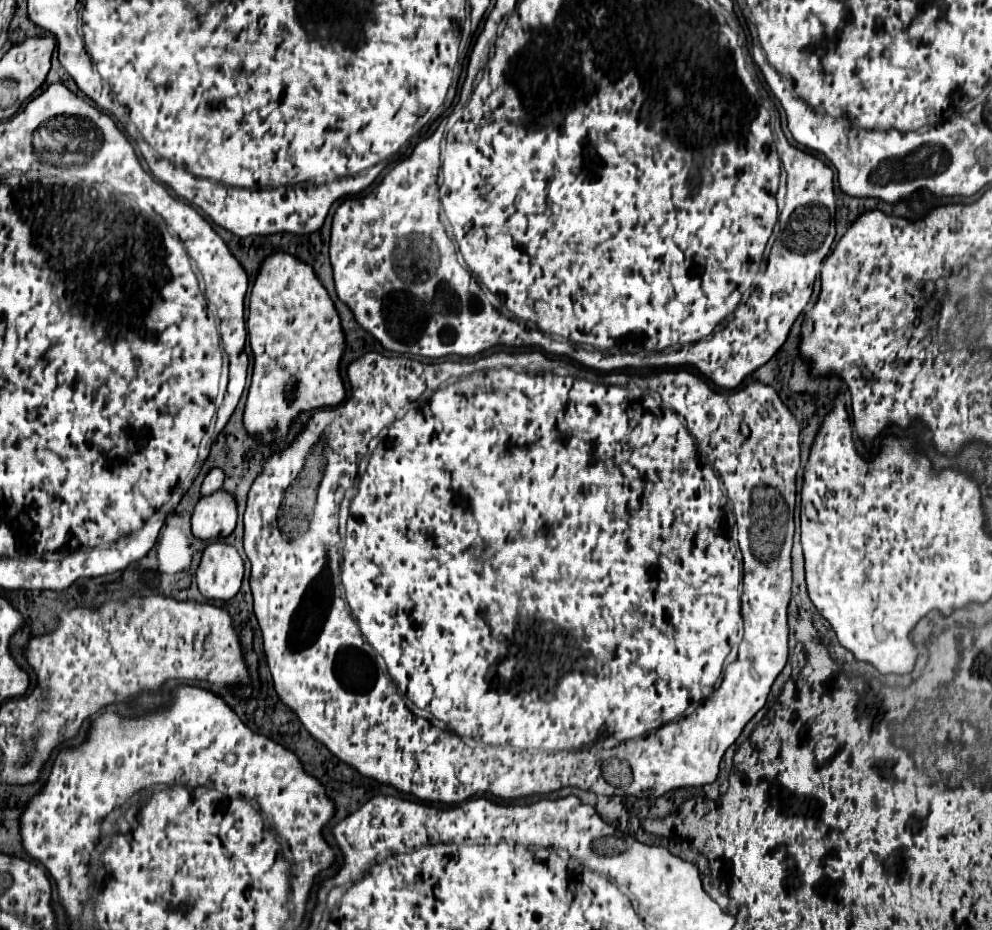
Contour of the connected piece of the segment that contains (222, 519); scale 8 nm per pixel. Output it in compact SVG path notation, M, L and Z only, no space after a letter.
M226 491L200 497L192 513L192 533L200 541L226 539L236 527L236 501Z

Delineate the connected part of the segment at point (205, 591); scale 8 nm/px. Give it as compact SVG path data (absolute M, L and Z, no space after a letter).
M210 543L204 549L196 581L200 593L210 601L228 601L240 591L244 563L238 551L226 543Z

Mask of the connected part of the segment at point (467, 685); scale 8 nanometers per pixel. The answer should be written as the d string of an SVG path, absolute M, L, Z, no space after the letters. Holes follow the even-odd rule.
M501 351L501 352L496 352L496 353L492 353L492 354L489 354L489 355L485 355L485 356L483 356L483 357L481 357L481 358L480 358L480 359L478 359L478 360L474 360L474 361L469 361L469 360L465 360L465 362L461 362L461 361L450 361L450 360L447 360L447 361L443 361L443 363L440 363L440 364L439 364L439 363L435 363L435 365L433 365L433 364L430 364L430 363L420 363L420 361L416 361L416 359L408 359L408 357L384 357L384 355L378 355L378 353L366 353L366 355L364 355L364 357L360 357L360 359L356 359L356 361L354 361L354 363L352 363L352 365L350 365L350 367L348 367L348 379L350 379L350 385L352 385L352 397L350 397L350 399L348 399L348 401L346 401L346 403L344 403L344 405L342 405L342 407L336 407L336 409L320 409L320 411L316 411L316 413L314 413L314 415L312 415L312 419L310 419L310 423L308 423L308 427L306 427L306 429L304 429L304 431L302 431L302 435L298 435L298 437L296 437L296 439L294 439L294 443L290 443L290 447L288 447L288 449L284 449L284 451L282 451L282 453L276 453L276 455L272 455L272 457L270 457L270 459L268 459L268 461L266 461L266 463L264 463L264 471L262 471L262 475L260 475L260 477L256 477L256 481L254 481L254 485L252 485L252 489L250 489L250 493L248 493L248 507L246 507L246 513L244 513L244 551L246 551L246 555L248 555L248 559L250 559L250 563L252 563L252 573L250 573L250 589L252 589L252 595L254 595L254 613L256 613L256 617L258 617L258 623L260 623L260 629L262 629L262 637L264 637L264 643L266 643L266 649L264 649L264 653L266 653L266 661L268 661L268 667L270 667L270 673L272 673L272 681L274 681L274 689L276 689L276 693L278 693L278 697L280 697L280 701L282 701L282 703L284 703L284 705L286 705L286 707L290 707L290 709L292 709L292 711L294 711L294 713L296 713L296 715L298 715L298 717L300 717L300 719L302 719L302 725L304 725L304 727L306 727L306 729L308 729L308 731L310 731L310 735L312 735L312 737L314 737L314 739L318 739L318 741L322 741L322 743L324 743L324 745L326 745L326 747L328 747L328 749L330 749L330 751L332 751L332 753L334 753L334 755L336 755L336 757L338 757L338 759L340 759L340 761L344 761L344 763L348 763L348 765L352 765L352 767L354 767L354 769L358 769L358 771L360 771L360 773L362 773L362 775L366 775L366 777L370 777L370 779L376 779L376 781L380 781L380 783L386 783L386 785L392 785L392 787L394 787L394 789L398 789L398 791L402 791L402 793L410 793L410 795L414 795L414 797L418 797L418 799L422 799L422 801L430 801L430 803L448 803L448 805L454 805L454 803L464 803L464 801L466 801L466 799L470 799L470 797L484 797L484 795L492 795L492 797L496 797L496 799L502 799L502 801L514 801L514 799L520 799L520 797L532 797L532 795L546 795L546 793L552 793L552 791L558 791L558 789L562 789L562 787L578 787L578 789L584 789L584 791L592 791L592 793L596 793L596 795L634 795L634 797L662 797L662 795L664 795L664 793L668 793L668 791L672 791L672 789L680 789L680 787L702 787L702 785L708 785L708 783L714 783L714 781L716 781L716 775L718 775L718 767L720 767L720 761L722 761L722 757L724 757L724 753L726 753L726 749L728 749L728 747L730 747L730 745L732 745L732 743L734 743L734 741L736 741L736 739L738 739L738 737L740 737L740 733L742 733L742 729L744 729L744 725L746 725L746 723L748 723L748 721L750 721L750 719L752 719L752 717L754 717L754 715L756 715L756 713L758 713L758 711L760 711L760 709L762 709L762 707L764 707L764 705L766 705L766 699L768 699L768 693L770 693L770 687L772 687L772 683L774 683L774 679L776 679L776 677L778 677L778 675L780 675L780 671L782 671L782 669L784 669L784 665L786 665L786 659L788 659L788 623L786 623L786 611L788 611L788 601L790 601L790 585L792 585L792 571L790 571L790 549L792 549L792 535L794 535L794 523L792 523L792 513L794 513L794 503L796 503L796 475L798 475L798 469L800 469L800 449L798 449L798 433L800 433L800 427L798 427L798 423L796 423L796 419L794 419L794 415L792 415L792 413L790 413L790 411L788 411L788 407L786 407L786 405L784 405L784 403L782 403L782 399L780 399L780 397L778 397L778 393L776 393L776 391L774 391L774 389L772 389L772 387L766 387L766 385L764 385L764 383L758 383L758 381L756 381L756 383L750 383L750 385L746 385L746 387L744 387L744 389L742 389L742 391L732 391L732 393L716 393L716 391L712 391L712 389L710 389L710 387L708 387L708 383L706 383L706 381L702 381L702 379L698 379L698 377L696 377L696 375L692 375L692 373L688 373L688 371L662 371L662 373L656 373L656 375L648 375L648 377L642 377L642 375L620 375L620 379L616 379L616 381L618 381L618 383L596 383L596 381L588 381L588 379L574 379L574 377L570 377L570 375L568 375L568 377L562 377L562 375L554 375L554 373L530 373L530 371L535 371L535 372L540 372L540 371L541 371L541 372L544 372L544 371L548 371L548 369L554 369L554 367L556 367L556 361L552 361L552 359L553 359L553 358L550 358L550 357L548 357L548 356L546 356L546 355L544 355L544 354L542 354L542 353L540 353L540 352L514 352L514 353L513 353L513 354L512 354L512 353L508 353L508 352L504 352L504 351ZM634 377L640 377L640 379L642 379L642 387L630 387L630 383L632 383L632 379L634 379ZM386 427L388 427L388 437L386 437L386 439L384 439L384 441L382 441L382 443L380 443L380 445L378 445L378 447L376 447L376 451L374 451L374 453L372 453L372 455L370 455L370 461L368 461L368 473L364 473L364 475L362 475L362 479L360 479L360 481L358 481L358 493L356 493L356 497L354 497L354 499L352 499L352 505L350 505L350 525L348 525L348 531L346 531L346 547L344 547L344 565L342 565L342 569L340 569L340 563L338 563L338 561L342 561L342 539L340 539L340 525L338 525L338 513L340 513L340 503L342 503L342 499L344 499L344 493L346 493L346 489L350 489L350 487L352 487L352 485L354 485L354 481L356 481L356 475L358 475L358 463L360 463L360 461L362 461L362 459L364 459L364 457L366 457L366 455L368 455L368 443L370 443L370 439L374 439L374 437L376 437L376 435L378 435L378 433L380 433L380 431L382 431L382 429L386 429ZM318 443L324 443L324 445L326 445L326 469L324 469L324 477L322 477L322 481L320 481L320 487L318 487L318 497L316 497L316 507L314 507L314 513L312 513L312 519L310 519L310 523L308 523L308 529L306 529L306 531L304 531L304 533L302 533L302 535L298 535L298 537L294 537L294 539L290 539L290 537L286 537L286 535L284 535L284 533L282 533L282 531L280 531L280 527L278 527L278 523L276 523L276 521L278 521L278 509L280 509L280 503L282 503L282 497L284 497L284 491L286 491L286 489L288 489L288 487L290 487L290 485L292 485L292 481L296 481L296 479L298 479L298 477L300 477L300 473L302 473L302 471L304 471L304 463L306 463L306 457L308 457L308 455L310 455L310 451L312 451L312 449L314 449L314 445L318 445ZM731 524L732 524L732 525L733 525L733 524L735 524L735 525L736 525L736 526L737 526L737 528L738 528L738 539L737 539L737 542L738 542L738 546L739 546L739 549L740 549L740 551L741 551L741 553L742 553L742 563L744 563L744 591L742 591L742 613L741 613L741 598L740 598L740 583L742 583L742 571L740 571L740 561L738 561L738 559L736 559L736 545L734 545L734 543L732 543L732 539L730 539L730 526L731 526ZM342 583L344 583L344 587L346 587L346 601L348 601L348 605L350 605L350 611L352 611L352 615L354 615L354 617L352 617L352 615L350 615L350 613L348 613L348 605L346 605L346 601L344 601L344 597L342 597L342 595L340 595L340 593L344 593L344 587L342 587ZM742 617L743 617L743 621L744 621L744 636L743 636L743 637L742 637L742 641L740 641L740 640L741 640L741 638L740 638L740 636L739 636L739 633L740 633L740 625L742 625ZM362 635L364 635L364 637L366 637L366 639L368 639L368 643L370 643L370 645L372 645L372 647L374 647L374 649L376 649L376 651L378 651L378 653L380 653L380 655L382 655L382 657L384 657L384 661L386 661L386 667L388 667L388 673L390 673L390 675L392 675L392 679L394 679L394 681L396 681L396 685L398 685L398 689L400 689L400 693L402 693L402 695L406 695L406 699L408 699L408 701L412 701L412 703L414 703L414 705L416 705L416 707L420 707L420 709L426 709L426 711L428 711L428 713L432 713L432 715L434 715L434 719L438 719L438 721L442 721L442 723L446 723L446 729L438 729L438 727L432 727L432 723L430 723L430 721L426 721L426 719L422 719L422 717L416 717L416 715L414 715L414 713L412 713L412 711L410 711L410 709L408 709L408 705L406 705L406 699L404 699L404 697L402 697L402 695L400 695L400 693L398 693L398 691L396 691L396 687L394 687L394 683L392 683L392 681L390 681L390 677L388 677L388 675L386 675L386 671L382 671L382 669L380 669L380 665L378 665L378 663L376 663L376 657L374 657L374 651L370 651L370 649L362 649L362 647L364 647L364 637L362 637ZM739 642L740 642L740 647L738 647L738 659L736 659L736 661L734 661L734 663L730 663L730 665L728 665L728 667L726 667L726 669L724 669L724 677L722 677L722 683L720 683L720 687L718 687L718 689L714 689L714 683L716 683L716 679L718 679L718 675L720 675L720 671L722 671L722 665L724 665L724 659L726 659L726 655L728 655L728 653L730 653L730 649L732 649L732 645L737 645L737 644L739 644ZM700 701L704 701L704 703L702 703L702 707L698 707L698 709L696 709L696 711L694 711L694 713L692 713L692 715L688 715L688 719L684 719L684 717L682 717L682 719L678 719L678 721L672 721L672 719L676 719L676 717L680 717L680 715L682 715L682 713L684 713L684 711L686 711L686 707L688 707L688 705L690 705L690 703L700 703ZM602 737L610 737L610 739L615 739L615 740L616 740L616 741L622 741L622 743L616 743L616 745L614 745L614 747L610 747L610 749L606 749L606 747L596 747L596 745L594 745L594 743L598 743L598 739L602 739Z

